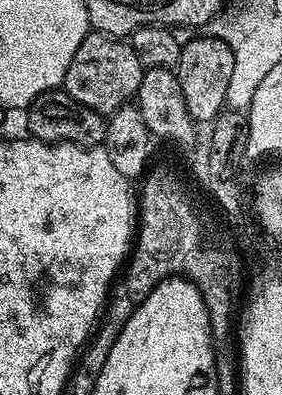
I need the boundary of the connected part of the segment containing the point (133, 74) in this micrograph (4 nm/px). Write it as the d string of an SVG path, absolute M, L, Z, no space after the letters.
M91 33L84 37L80 49L76 49L76 57L72 57L72 65L68 65L64 90L80 101L80 105L88 105L88 109L109 117L137 96L143 72L142 62L129 42L112 35Z

